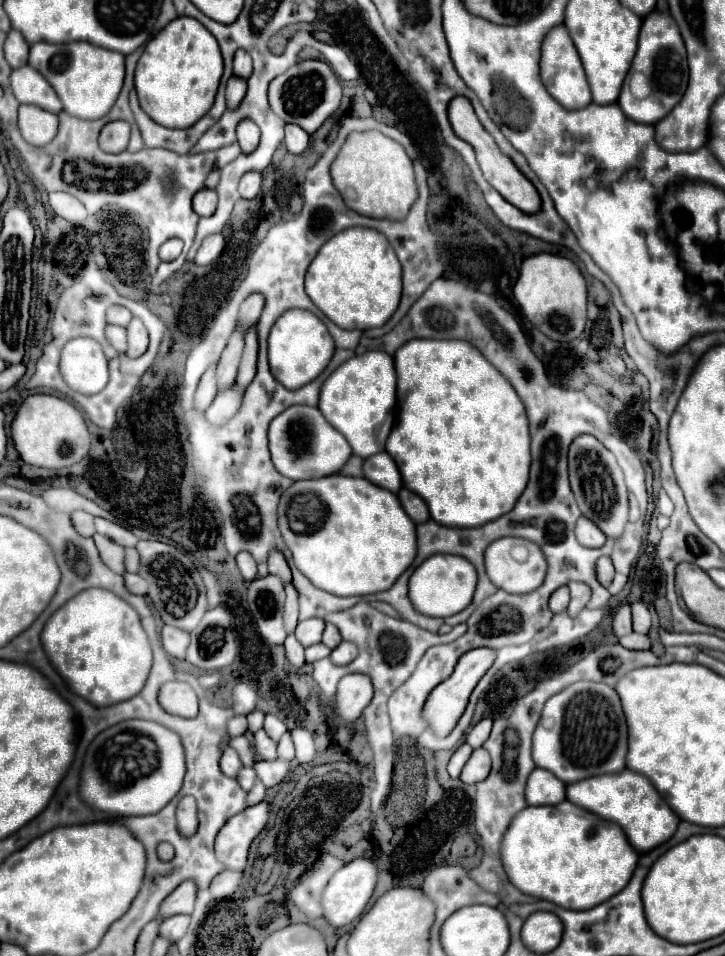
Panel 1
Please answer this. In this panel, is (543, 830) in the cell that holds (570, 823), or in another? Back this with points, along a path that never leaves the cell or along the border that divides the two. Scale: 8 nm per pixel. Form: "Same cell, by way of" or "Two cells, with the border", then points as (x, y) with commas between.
Same cell, by way of (561, 829)

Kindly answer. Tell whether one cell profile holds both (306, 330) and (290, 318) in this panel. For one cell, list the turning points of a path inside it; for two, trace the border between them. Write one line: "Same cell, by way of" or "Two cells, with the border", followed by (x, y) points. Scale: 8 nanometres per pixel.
Same cell, by way of (299, 322)

